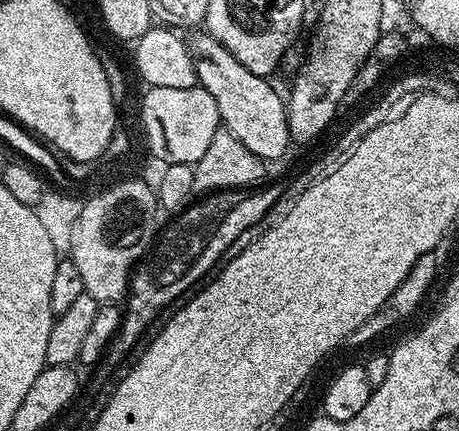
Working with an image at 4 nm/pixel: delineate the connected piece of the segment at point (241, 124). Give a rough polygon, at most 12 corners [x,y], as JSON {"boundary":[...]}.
{"boundary":[[191,37],[199,87],[249,157],[290,145],[285,97],[222,42]]}

